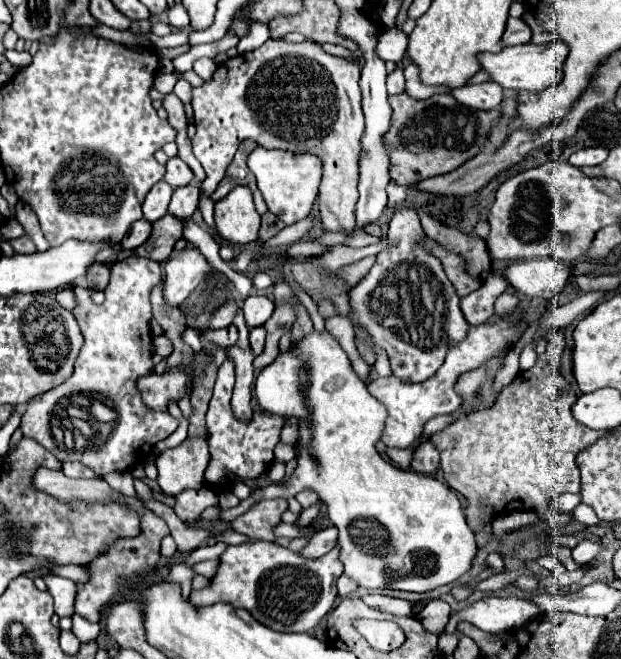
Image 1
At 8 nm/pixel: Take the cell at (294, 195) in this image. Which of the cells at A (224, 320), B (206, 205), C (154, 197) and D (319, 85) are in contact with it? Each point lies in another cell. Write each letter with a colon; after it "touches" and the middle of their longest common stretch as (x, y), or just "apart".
A: apart
B: apart
C: apart
D: touches (300, 152)

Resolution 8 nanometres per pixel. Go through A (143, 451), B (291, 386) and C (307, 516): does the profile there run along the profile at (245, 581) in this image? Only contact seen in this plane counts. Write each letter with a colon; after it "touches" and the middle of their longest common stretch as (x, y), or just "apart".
A: apart
B: touches (340, 558)
C: apart

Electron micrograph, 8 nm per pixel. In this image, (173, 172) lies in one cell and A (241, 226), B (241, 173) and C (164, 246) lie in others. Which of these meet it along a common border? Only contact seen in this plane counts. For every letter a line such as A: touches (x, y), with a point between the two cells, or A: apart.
A: apart
B: apart
C: apart

